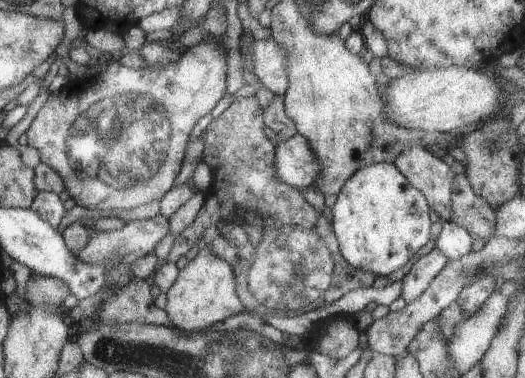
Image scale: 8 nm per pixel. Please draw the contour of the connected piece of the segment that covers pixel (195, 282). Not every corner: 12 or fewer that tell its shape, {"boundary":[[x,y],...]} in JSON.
{"boundary":[[208,247],[179,270],[164,310],[202,332],[246,311],[232,265]]}

